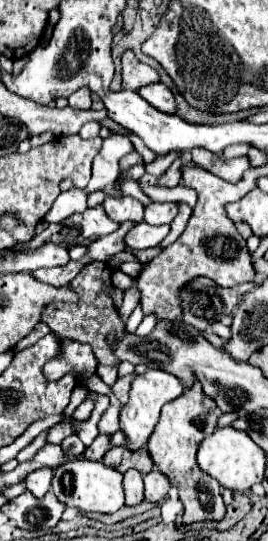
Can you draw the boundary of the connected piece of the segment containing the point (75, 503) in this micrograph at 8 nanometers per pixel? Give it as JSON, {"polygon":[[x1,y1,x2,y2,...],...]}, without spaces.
{"polygon":[[91,459,69,461,55,469,51,485,53,485,53,493,61,503,65,503,67,507,77,507,83,513,91,513,91,511,113,513,125,505,123,475,117,469,103,465,103,461,91,461]]}

